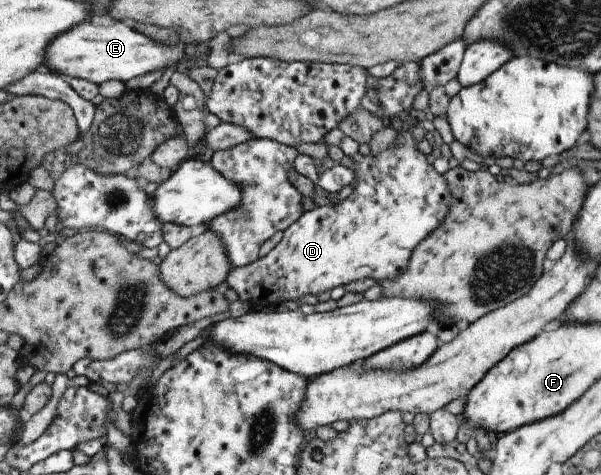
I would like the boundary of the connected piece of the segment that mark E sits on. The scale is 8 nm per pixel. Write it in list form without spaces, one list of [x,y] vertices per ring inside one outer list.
[[[85,21],[47,43],[43,69],[62,75],[67,80],[77,77],[98,85],[110,80],[125,83],[135,76],[168,68],[186,58],[193,58],[197,65],[205,64],[209,53],[210,48],[205,47],[204,43],[185,45],[179,40],[174,45],[167,45],[155,42],[135,29],[127,27],[123,21],[113,22],[109,26],[95,26],[91,21]]]

